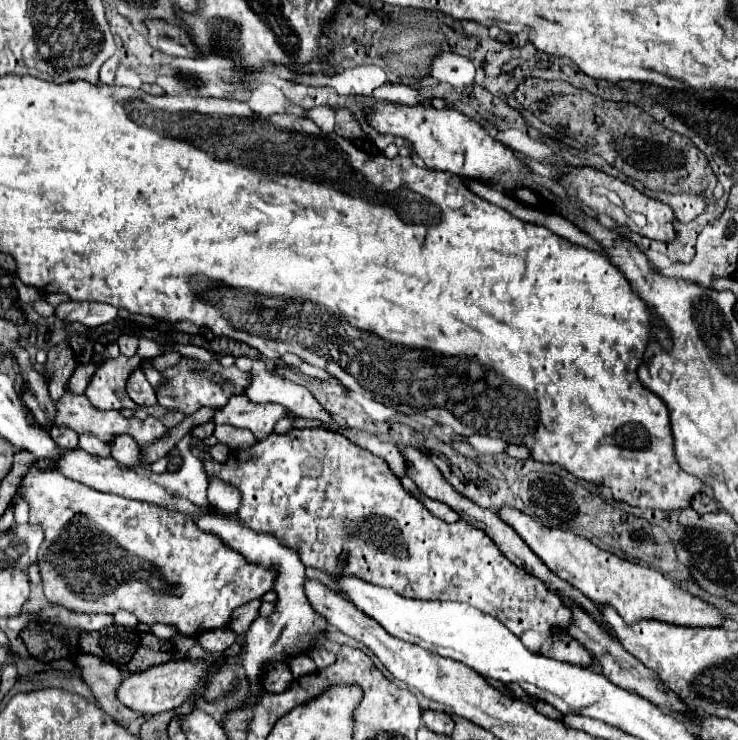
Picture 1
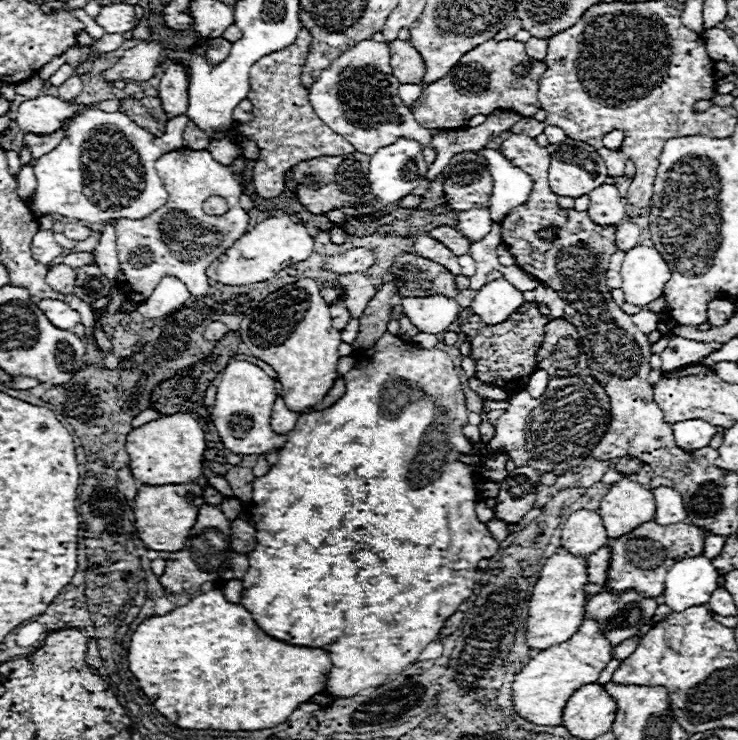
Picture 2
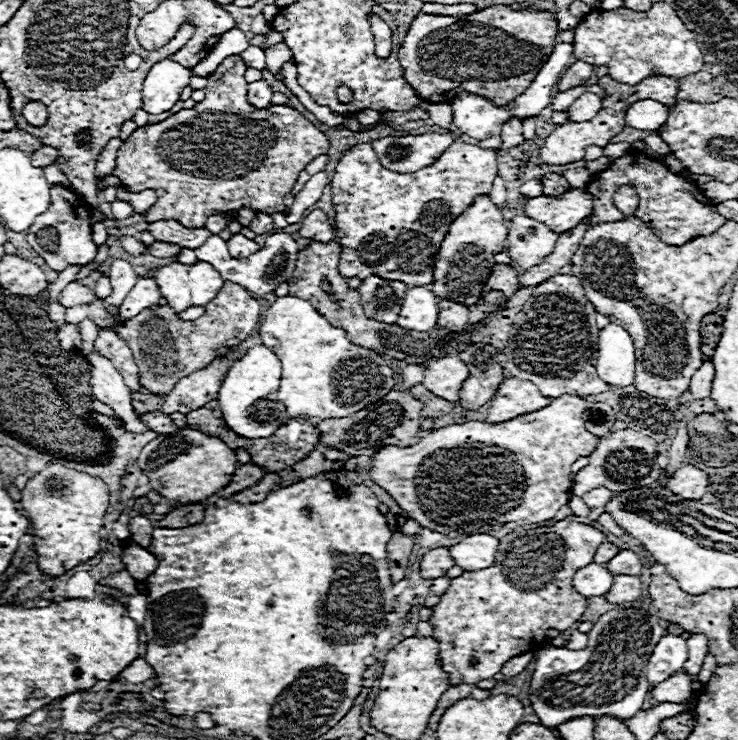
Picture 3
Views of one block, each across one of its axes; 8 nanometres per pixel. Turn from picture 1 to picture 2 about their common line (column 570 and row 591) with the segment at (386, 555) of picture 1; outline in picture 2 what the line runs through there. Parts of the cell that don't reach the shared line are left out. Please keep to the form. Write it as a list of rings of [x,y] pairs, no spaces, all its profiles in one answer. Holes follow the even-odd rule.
[[[646,522],[638,526],[632,534],[624,534],[612,542],[612,562],[608,570],[608,586],[610,592],[622,592],[634,588],[642,596],[656,598],[664,592],[664,578],[670,566],[674,566],[680,558],[696,556],[704,552],[706,532],[692,524],[672,524],[660,526],[656,522]],[[628,536],[644,536],[644,538],[628,538]]]

